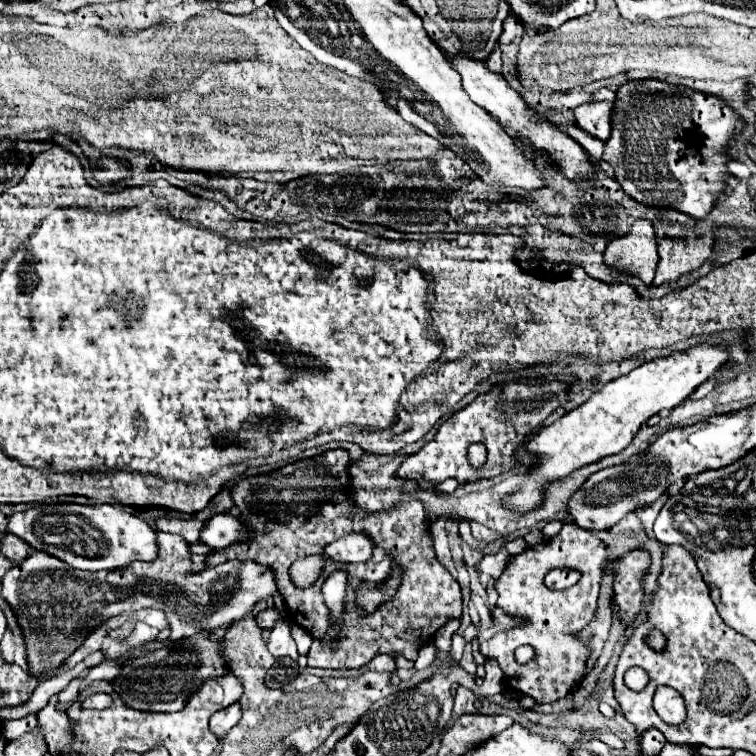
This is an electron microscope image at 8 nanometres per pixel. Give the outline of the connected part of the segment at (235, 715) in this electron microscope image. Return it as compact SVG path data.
M238 702L228 706L228 708L224 708L224 710L218 710L210 718L210 730L216 732L216 736L222 738L240 720L240 716L242 716L242 712L240 712L240 704Z

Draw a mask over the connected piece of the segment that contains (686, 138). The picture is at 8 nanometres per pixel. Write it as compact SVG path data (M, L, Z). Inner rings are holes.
M660 80L626 82L616 92L616 110L612 116L612 136L606 140L602 160L614 170L616 180L626 194L642 204L654 204L680 210L692 218L706 218L718 194L724 190L724 176L728 174L728 140L734 134L738 114L714 100L714 96L672 86Z

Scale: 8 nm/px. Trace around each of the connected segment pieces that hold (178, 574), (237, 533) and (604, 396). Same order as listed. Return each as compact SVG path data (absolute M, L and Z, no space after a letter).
M162 530L158 532L158 556L152 562L140 562L128 564L120 570L110 572L90 572L90 570L74 570L66 562L46 554L46 552L30 552L20 564L12 566L4 578L2 578L2 596L8 600L12 610L18 616L18 624L24 630L26 646L28 646L28 662L34 670L50 668L62 664L86 638L86 634L100 626L104 620L124 614L124 612L136 612L140 608L160 608L166 612L168 624L170 624L170 644L178 644L184 638L190 638L200 632L216 632L220 626L232 626L242 622L256 606L256 602L270 598L278 592L276 586L276 574L270 566L252 562L252 560L228 560L220 566L206 568L198 574L188 574L188 558L186 558L186 546L168 544L176 540L184 540L178 534L168 534Z
M216 514L200 530L200 542L212 550L226 548L244 538L246 538L246 528L232 514Z
M696 344L684 352L676 352L676 354L670 354L666 358L654 358L650 362L644 362L640 366L636 366L634 370L630 370L626 376L620 376L612 382L608 382L600 392L592 394L590 400L586 400L582 406L574 408L572 412L564 414L560 420L556 420L554 424L550 426L544 426L540 430L538 436L534 436L530 442L528 442L528 450L534 452L538 456L538 466L530 472L526 484L512 496L506 498L506 504L510 510L518 512L518 514L524 514L532 508L536 508L540 502L542 502L542 484L544 482L550 482L550 480L558 480L558 478L564 478L568 476L572 470L576 468L582 468L586 464L592 464L604 456L610 456L610 454L618 454L622 452L630 442L632 438L636 436L636 432L640 430L640 426L652 418L654 414L662 412L662 410L672 410L676 406L680 406L688 396L692 396L692 392L702 384L706 382L716 370L720 370L726 362L728 362L728 356L730 356L730 350L726 344L716 344L716 346L710 346L710 344Z

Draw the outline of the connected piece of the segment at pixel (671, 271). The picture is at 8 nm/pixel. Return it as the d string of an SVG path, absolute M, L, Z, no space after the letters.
M714 234L692 236L692 238L682 238L682 240L666 240L664 236L658 246L660 262L656 268L654 284L674 282L678 280L680 274L686 274L702 266L702 262L710 258L712 246L714 246Z

